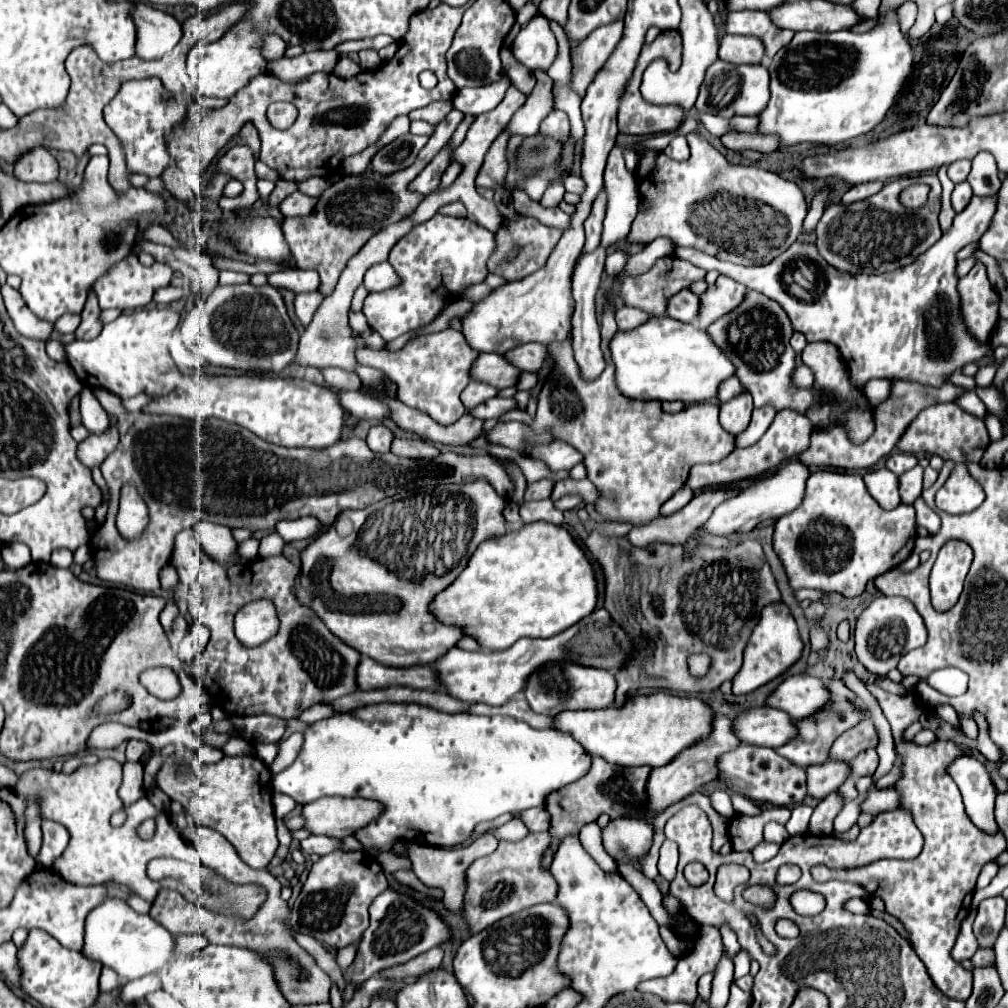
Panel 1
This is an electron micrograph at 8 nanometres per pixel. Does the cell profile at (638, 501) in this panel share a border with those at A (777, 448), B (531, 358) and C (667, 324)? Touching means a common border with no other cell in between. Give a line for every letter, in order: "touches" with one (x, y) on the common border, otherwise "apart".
A: touches (706, 462)
B: touches (548, 352)
C: touches (625, 394)

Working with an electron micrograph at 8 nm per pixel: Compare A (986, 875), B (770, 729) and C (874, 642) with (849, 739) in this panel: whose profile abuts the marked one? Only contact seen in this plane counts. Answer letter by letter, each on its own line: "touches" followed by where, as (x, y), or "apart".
A: apart
B: apart
C: apart

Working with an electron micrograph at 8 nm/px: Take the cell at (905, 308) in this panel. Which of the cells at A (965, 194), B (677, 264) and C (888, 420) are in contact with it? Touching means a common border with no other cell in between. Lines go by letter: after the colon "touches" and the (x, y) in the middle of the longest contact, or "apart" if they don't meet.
A: touches (965, 206)
B: touches (690, 262)
C: touches (920, 384)

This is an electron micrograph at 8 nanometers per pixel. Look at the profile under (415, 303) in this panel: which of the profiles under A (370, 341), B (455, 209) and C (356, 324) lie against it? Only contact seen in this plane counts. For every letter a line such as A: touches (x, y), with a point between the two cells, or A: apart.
A: touches (378, 334)
B: touches (450, 215)
C: touches (366, 319)

